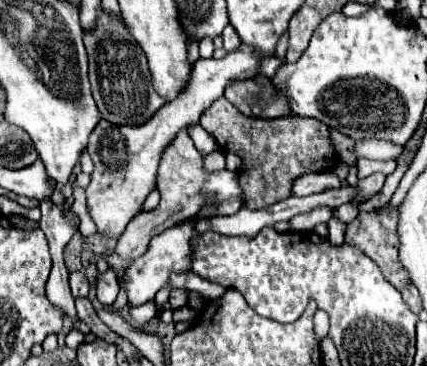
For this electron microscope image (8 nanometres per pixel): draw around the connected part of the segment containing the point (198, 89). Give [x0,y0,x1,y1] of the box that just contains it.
[85,45,261,239]

